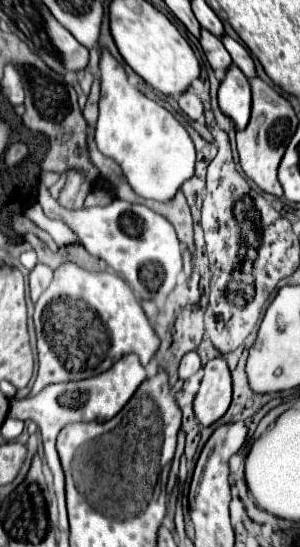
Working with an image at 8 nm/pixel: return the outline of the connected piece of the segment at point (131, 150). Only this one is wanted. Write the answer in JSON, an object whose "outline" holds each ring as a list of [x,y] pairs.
{"outline":[[[109,51],[101,55],[101,99],[95,131],[97,149],[117,161],[137,195],[155,201],[169,201],[193,175],[195,147],[185,127],[159,103],[129,85],[127,75]]]}

